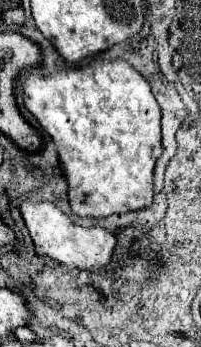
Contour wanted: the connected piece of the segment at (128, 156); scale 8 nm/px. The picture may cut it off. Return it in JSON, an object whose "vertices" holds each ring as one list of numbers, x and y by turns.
{"vertices":[[97,59,97,61,93,61,85,67,69,69,69,71,63,69,55,75,33,73,23,81,23,101,25,101,27,111,51,135,51,139,57,147,59,161,61,161,61,167,65,171,65,179,67,179,67,185,69,185,69,193,67,193,69,203,71,203,71,209,73,209,75,215,79,215,79,217,107,217,107,215,113,215,113,213,129,213,129,211,143,209,147,205,151,205,151,201,153,201,153,167,155,167,157,157,161,155,161,109,159,109,159,103,155,101,155,97,151,93,149,83,125,59,113,59,113,61]]}

